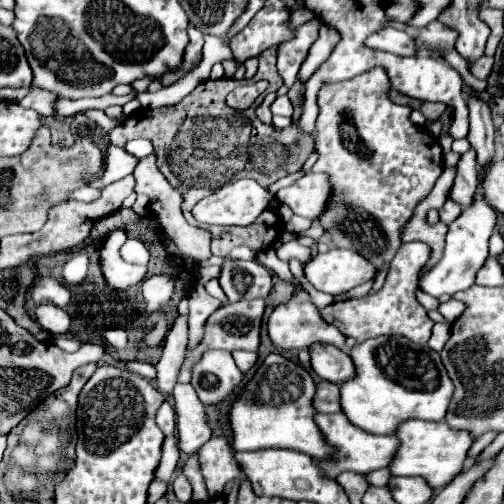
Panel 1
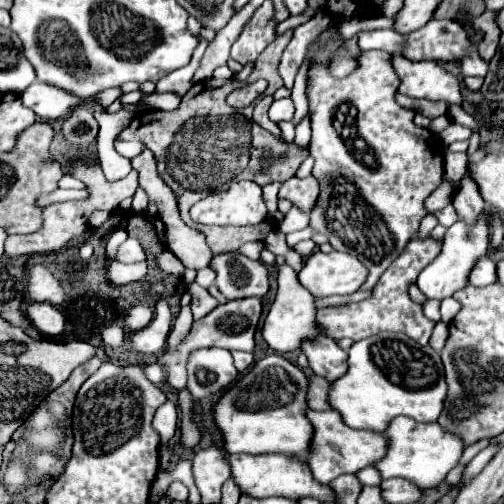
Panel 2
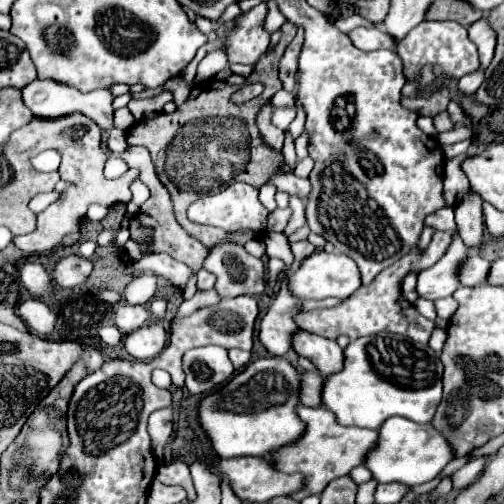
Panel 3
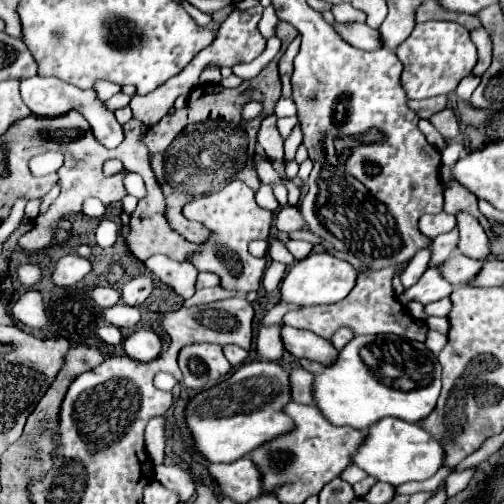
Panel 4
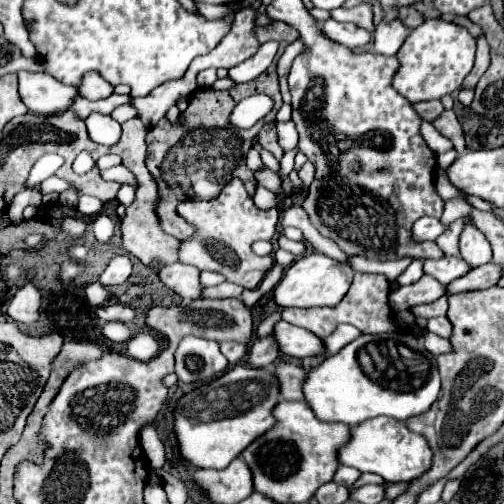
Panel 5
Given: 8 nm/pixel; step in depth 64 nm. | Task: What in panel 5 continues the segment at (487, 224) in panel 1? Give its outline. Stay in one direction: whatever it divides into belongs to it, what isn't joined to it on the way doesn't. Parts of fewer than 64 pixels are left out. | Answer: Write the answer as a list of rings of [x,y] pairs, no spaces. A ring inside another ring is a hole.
[[[424,274],[418,282],[392,290],[388,296],[388,306],[394,314],[398,314],[398,312],[408,310],[418,304],[430,304],[430,302],[438,300],[442,294],[444,294],[444,286],[438,280],[434,280],[432,276]]]

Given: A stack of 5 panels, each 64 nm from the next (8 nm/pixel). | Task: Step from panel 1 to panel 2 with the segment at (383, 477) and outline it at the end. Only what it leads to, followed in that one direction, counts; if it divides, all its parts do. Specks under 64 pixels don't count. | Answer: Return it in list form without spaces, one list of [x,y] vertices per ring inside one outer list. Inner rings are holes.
[[[372,466],[362,468],[362,472],[358,472],[356,478],[358,478],[362,484],[376,484],[376,486],[380,486],[380,482],[382,482],[380,476],[378,476],[378,470],[374,470]]]

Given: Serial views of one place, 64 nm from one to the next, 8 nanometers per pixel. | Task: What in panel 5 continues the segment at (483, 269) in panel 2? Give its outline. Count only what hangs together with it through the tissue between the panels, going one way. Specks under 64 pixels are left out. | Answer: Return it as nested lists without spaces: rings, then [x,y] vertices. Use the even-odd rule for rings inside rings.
[[[444,258],[444,260],[424,260],[424,274],[434,276],[440,280],[440,284],[448,284],[462,274],[466,274],[470,268],[462,258]]]

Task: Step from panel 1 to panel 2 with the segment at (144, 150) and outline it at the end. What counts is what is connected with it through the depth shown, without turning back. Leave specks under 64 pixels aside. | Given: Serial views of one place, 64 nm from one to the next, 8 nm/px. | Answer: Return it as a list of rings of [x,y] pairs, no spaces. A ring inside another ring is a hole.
[[[120,140],[114,142],[114,148],[116,148],[116,152],[120,152],[126,158],[134,158],[136,154],[140,154],[144,150],[144,146],[138,142],[120,142]]]

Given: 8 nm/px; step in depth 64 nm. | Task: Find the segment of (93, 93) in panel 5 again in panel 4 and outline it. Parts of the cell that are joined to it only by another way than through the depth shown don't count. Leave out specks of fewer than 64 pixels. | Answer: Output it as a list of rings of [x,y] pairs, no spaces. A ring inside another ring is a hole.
[[[98,80],[96,84],[94,84],[94,88],[92,88],[94,92],[96,92],[96,96],[100,98],[100,100],[108,100],[110,96],[114,96],[116,92],[120,92],[120,86],[116,86],[116,84],[112,84],[112,82],[104,82],[104,80]]]

